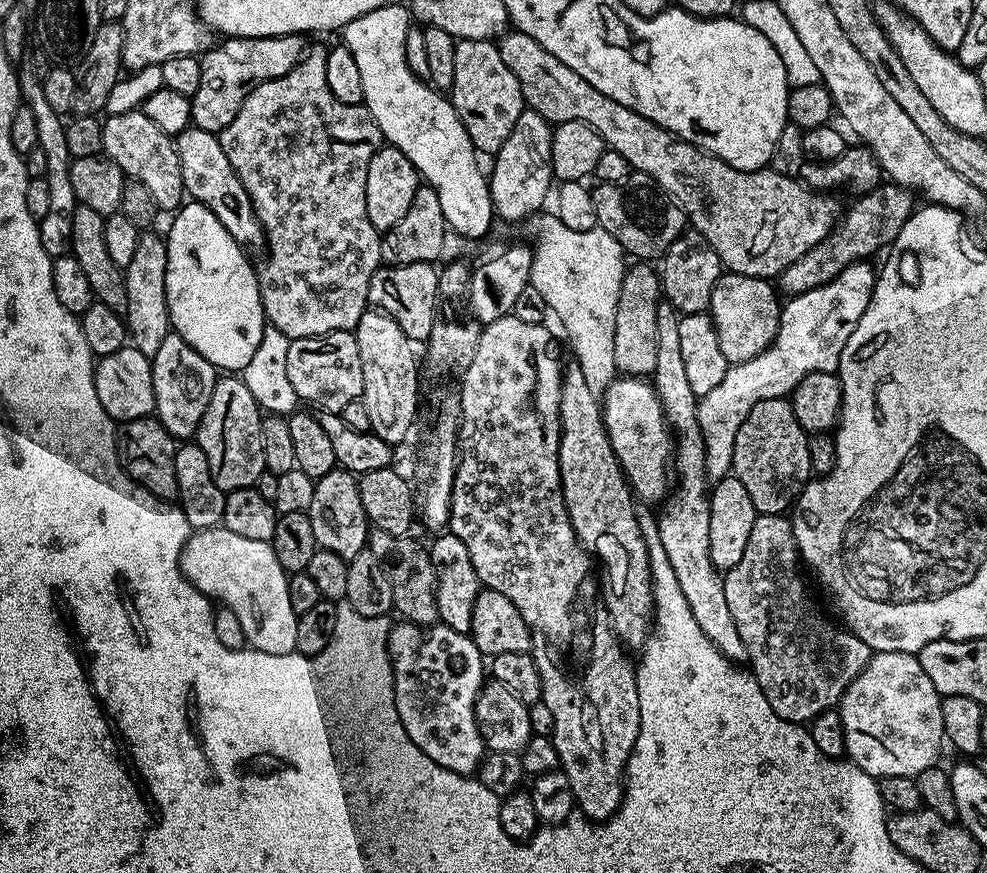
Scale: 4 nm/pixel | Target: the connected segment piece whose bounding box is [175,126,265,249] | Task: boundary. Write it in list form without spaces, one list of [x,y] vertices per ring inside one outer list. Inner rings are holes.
[[[189,126],[175,137],[175,141],[185,193],[195,203],[205,204],[241,246],[252,249],[260,244],[261,247],[265,243],[264,231],[254,214],[254,206],[246,194],[246,186],[242,186],[238,174],[234,174],[234,166],[230,166],[230,158],[226,158],[226,150],[222,150],[219,135]]]

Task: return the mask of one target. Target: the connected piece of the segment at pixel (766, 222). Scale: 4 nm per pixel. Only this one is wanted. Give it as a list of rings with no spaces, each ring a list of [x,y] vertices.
[[[515,30],[505,31],[499,37],[498,47],[502,54],[502,62],[506,62],[510,74],[518,78],[522,98],[531,111],[537,112],[553,126],[562,122],[586,122],[594,130],[598,130],[605,145],[611,151],[622,154],[626,162],[630,162],[633,173],[650,177],[665,196],[679,204],[687,223],[698,234],[702,234],[706,242],[710,242],[714,254],[718,254],[721,265],[727,271],[747,276],[779,277],[780,272],[786,270],[786,266],[798,262],[802,254],[814,250],[814,246],[825,240],[836,227],[842,207],[840,208],[839,202],[832,197],[835,195],[821,194],[795,176],[776,173],[771,166],[753,172],[734,170],[734,166],[702,151],[698,146],[685,140],[677,140],[671,132],[650,122],[650,118],[642,118],[642,114],[622,106],[622,102],[606,98],[602,90],[594,90],[594,86],[590,86],[590,82],[586,82],[582,74],[558,62],[558,58],[554,58],[554,54],[538,46],[538,42],[530,38],[530,34],[522,34]]]

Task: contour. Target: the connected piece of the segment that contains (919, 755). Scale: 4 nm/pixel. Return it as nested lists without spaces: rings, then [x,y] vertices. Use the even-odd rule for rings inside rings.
[[[878,652],[850,682],[840,699],[838,711],[842,730],[846,730],[847,759],[866,774],[910,776],[915,778],[922,770],[937,767],[940,747],[945,747],[942,726],[942,697],[922,670],[919,655],[911,652]]]

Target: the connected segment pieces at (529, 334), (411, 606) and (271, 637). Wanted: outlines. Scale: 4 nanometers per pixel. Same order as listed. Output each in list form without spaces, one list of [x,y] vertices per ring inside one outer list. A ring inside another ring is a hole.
[[[503,316],[494,322],[483,325],[478,338],[478,350],[474,350],[474,362],[462,373],[464,380],[458,387],[460,397],[460,434],[458,437],[458,459],[456,473],[454,474],[454,486],[452,487],[452,517],[448,520],[448,528],[451,535],[462,538],[466,550],[470,550],[470,562],[474,562],[474,570],[478,574],[481,585],[484,588],[498,590],[498,594],[506,594],[514,606],[518,606],[518,614],[526,622],[526,626],[532,628],[532,650],[534,662],[538,666],[538,674],[542,674],[542,699],[546,706],[554,714],[554,730],[551,738],[558,750],[560,768],[570,778],[572,787],[572,799],[575,807],[587,819],[593,822],[607,822],[611,816],[617,815],[620,810],[620,802],[624,799],[625,785],[622,781],[626,776],[628,759],[634,750],[634,742],[638,738],[640,729],[640,695],[636,685],[636,668],[628,661],[629,653],[625,645],[620,643],[619,636],[612,631],[607,623],[600,624],[597,628],[584,628],[580,619],[584,612],[580,609],[580,603],[584,600],[584,583],[588,580],[587,551],[582,550],[580,539],[576,536],[574,526],[568,517],[568,511],[564,505],[564,499],[560,493],[560,467],[558,466],[558,446],[560,445],[560,399],[562,398],[562,363],[556,357],[552,349],[552,332],[544,324],[534,322],[522,322],[517,316]]]
[[[372,528],[368,534],[367,551],[374,554],[374,558],[378,558],[378,563],[382,565],[382,570],[386,570],[386,578],[390,582],[390,590],[392,591],[392,607],[398,613],[401,612],[403,619],[410,624],[429,625],[435,624],[440,619],[438,614],[438,606],[436,605],[436,571],[432,565],[432,557],[429,549],[424,548],[418,541],[412,540],[411,535],[395,536],[394,534],[386,534],[386,530],[381,528]]]
[[[223,526],[201,528],[188,537],[180,555],[180,569],[203,596],[238,614],[247,647],[266,654],[296,651],[298,617],[290,606],[289,573],[278,562],[271,543],[242,538]]]

